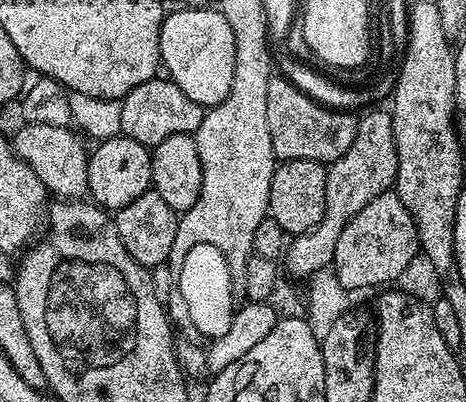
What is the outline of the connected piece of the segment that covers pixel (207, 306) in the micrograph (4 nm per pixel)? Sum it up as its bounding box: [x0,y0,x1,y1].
[169,236,236,339]

